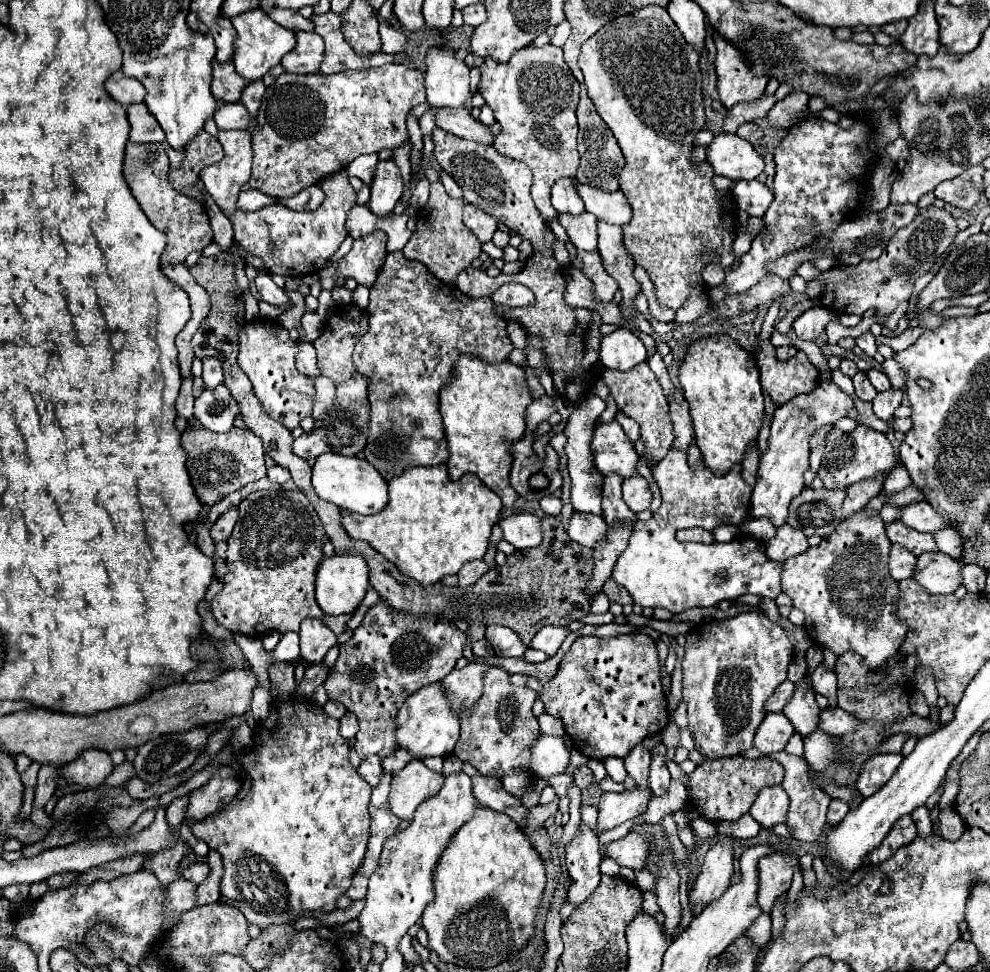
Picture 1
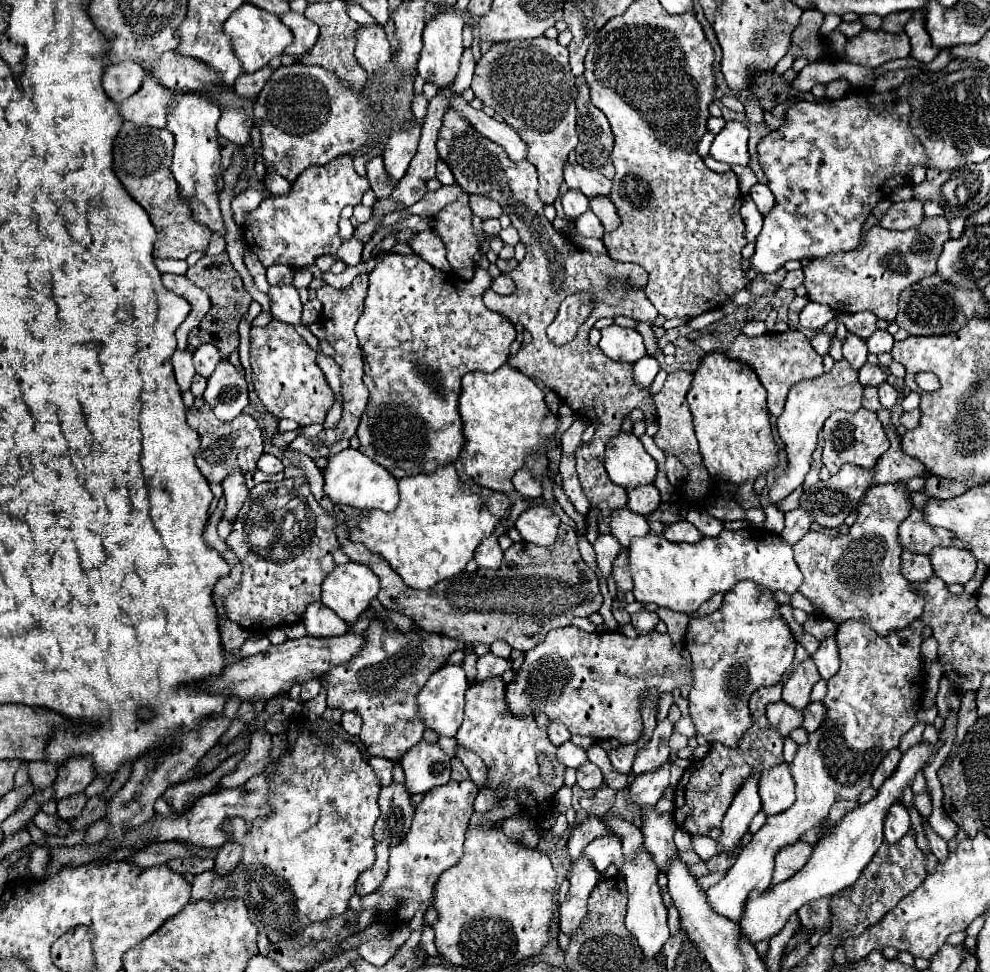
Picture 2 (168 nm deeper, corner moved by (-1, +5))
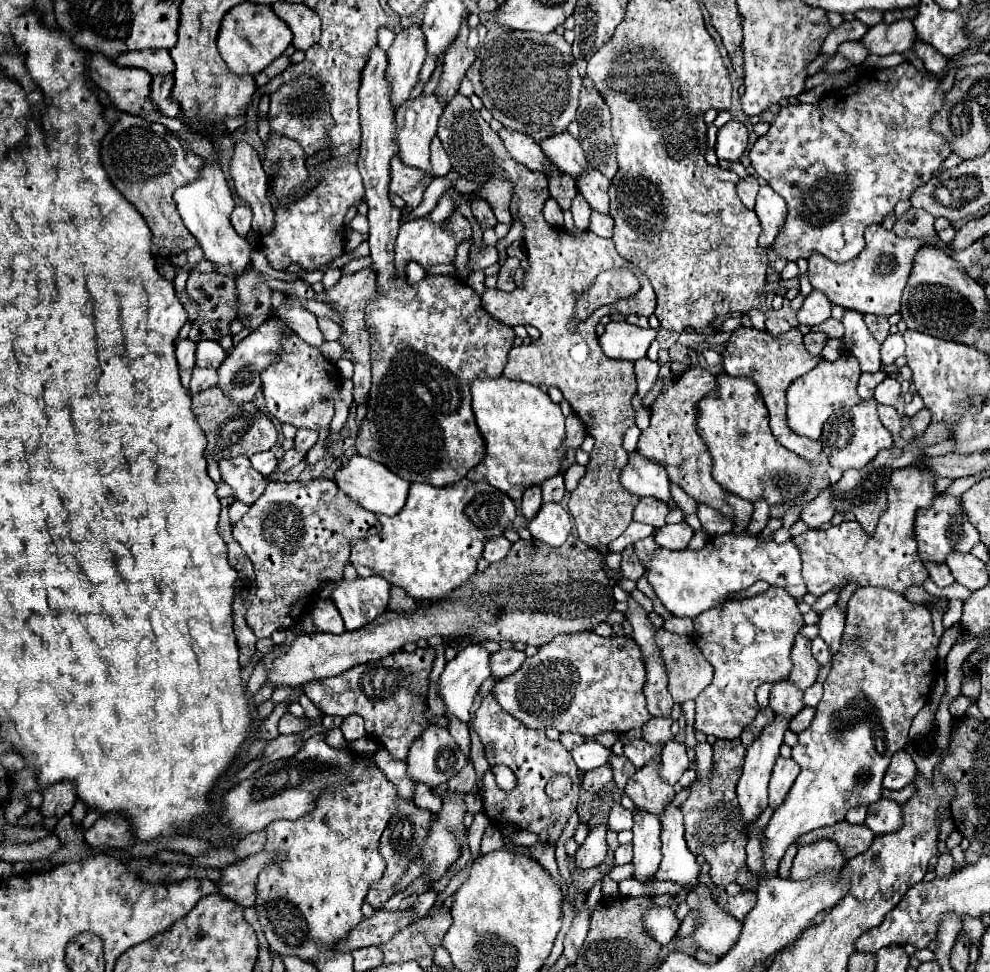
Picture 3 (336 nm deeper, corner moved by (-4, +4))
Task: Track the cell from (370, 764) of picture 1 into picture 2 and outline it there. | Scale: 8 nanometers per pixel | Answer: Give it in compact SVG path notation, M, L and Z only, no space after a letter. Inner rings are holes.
M368 758L368 764L374 768L374 774L378 776L382 786L392 784L392 762L386 758Z

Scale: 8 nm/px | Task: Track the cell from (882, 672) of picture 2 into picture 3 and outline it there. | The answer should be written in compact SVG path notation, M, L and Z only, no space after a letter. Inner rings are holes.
M859 587L853 597L849 599L847 603L847 621L845 621L845 631L843 631L843 637L841 637L841 647L839 651L833 655L833 663L831 663L831 671L823 683L825 687L825 693L823 693L823 699L819 701L819 705L815 707L815 717L809 725L807 731L799 733L799 743L793 747L793 759L801 765L801 773L799 777L795 779L791 791L787 793L787 799L775 809L769 825L765 827L765 843L763 843L763 853L765 853L765 873L761 875L755 875L753 883L759 883L761 879L769 879L769 877L775 877L777 875L777 867L779 867L779 859L785 855L787 847L803 833L809 833L817 827L825 827L825 825L835 825L839 821L845 819L845 813L853 807L859 807L859 805L871 805L873 801L881 799L881 779L889 767L889 761L893 757L893 753L897 753L899 749L905 747L907 743L907 735L909 735L909 727L911 727L911 721L913 717L923 709L923 705L929 701L929 693L931 693L931 683L937 675L937 669L935 669L935 663L937 663L937 647L939 647L939 637L935 639L933 635L933 623L931 623L931 613L927 607L923 605L913 605L905 599L905 595L899 595L897 591L887 591L885 587Z

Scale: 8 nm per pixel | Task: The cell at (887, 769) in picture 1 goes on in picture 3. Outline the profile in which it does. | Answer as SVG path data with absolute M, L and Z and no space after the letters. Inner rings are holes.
M897 751L891 759L891 765L883 777L883 787L885 789L903 789L905 785L909 785L913 779L911 779L911 755L905 753L905 751Z

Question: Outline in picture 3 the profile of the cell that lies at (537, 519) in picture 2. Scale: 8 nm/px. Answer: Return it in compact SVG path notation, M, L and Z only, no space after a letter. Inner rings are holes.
M543 503L535 519L529 521L529 531L535 539L559 547L571 533L571 517L559 503Z

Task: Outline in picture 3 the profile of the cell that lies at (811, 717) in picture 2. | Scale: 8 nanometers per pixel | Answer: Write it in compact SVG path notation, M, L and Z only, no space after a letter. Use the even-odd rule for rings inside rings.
M805 707L805 709L801 709L799 715L795 715L795 717L791 719L789 729L791 729L793 733L801 733L801 731L805 731L805 729L809 727L813 715L815 715L815 709L813 709L813 707Z

